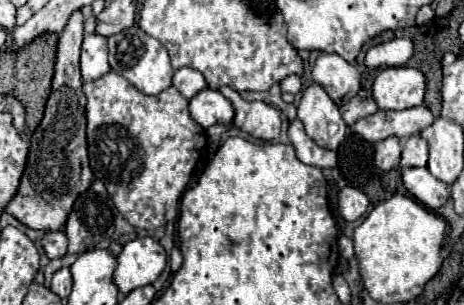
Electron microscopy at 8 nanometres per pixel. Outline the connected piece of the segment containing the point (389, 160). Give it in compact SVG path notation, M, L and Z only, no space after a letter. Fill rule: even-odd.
M390 136L390 138L382 140L382 142L378 142L374 162L382 170L398 168L398 164L400 164L400 144L398 144L396 136Z

